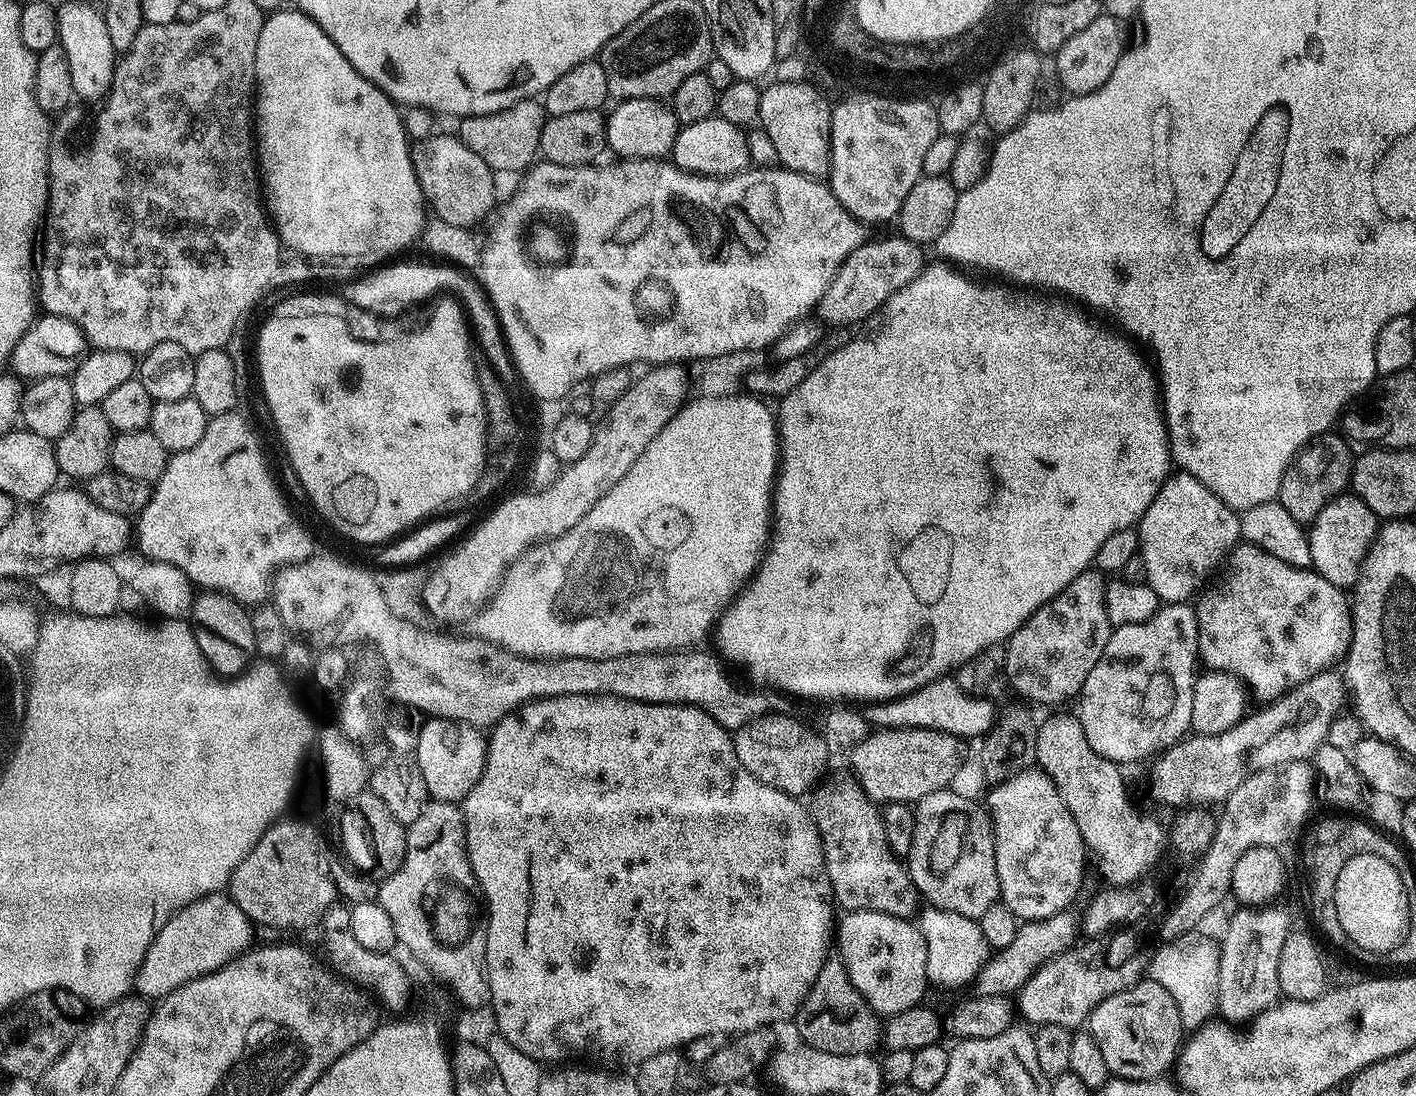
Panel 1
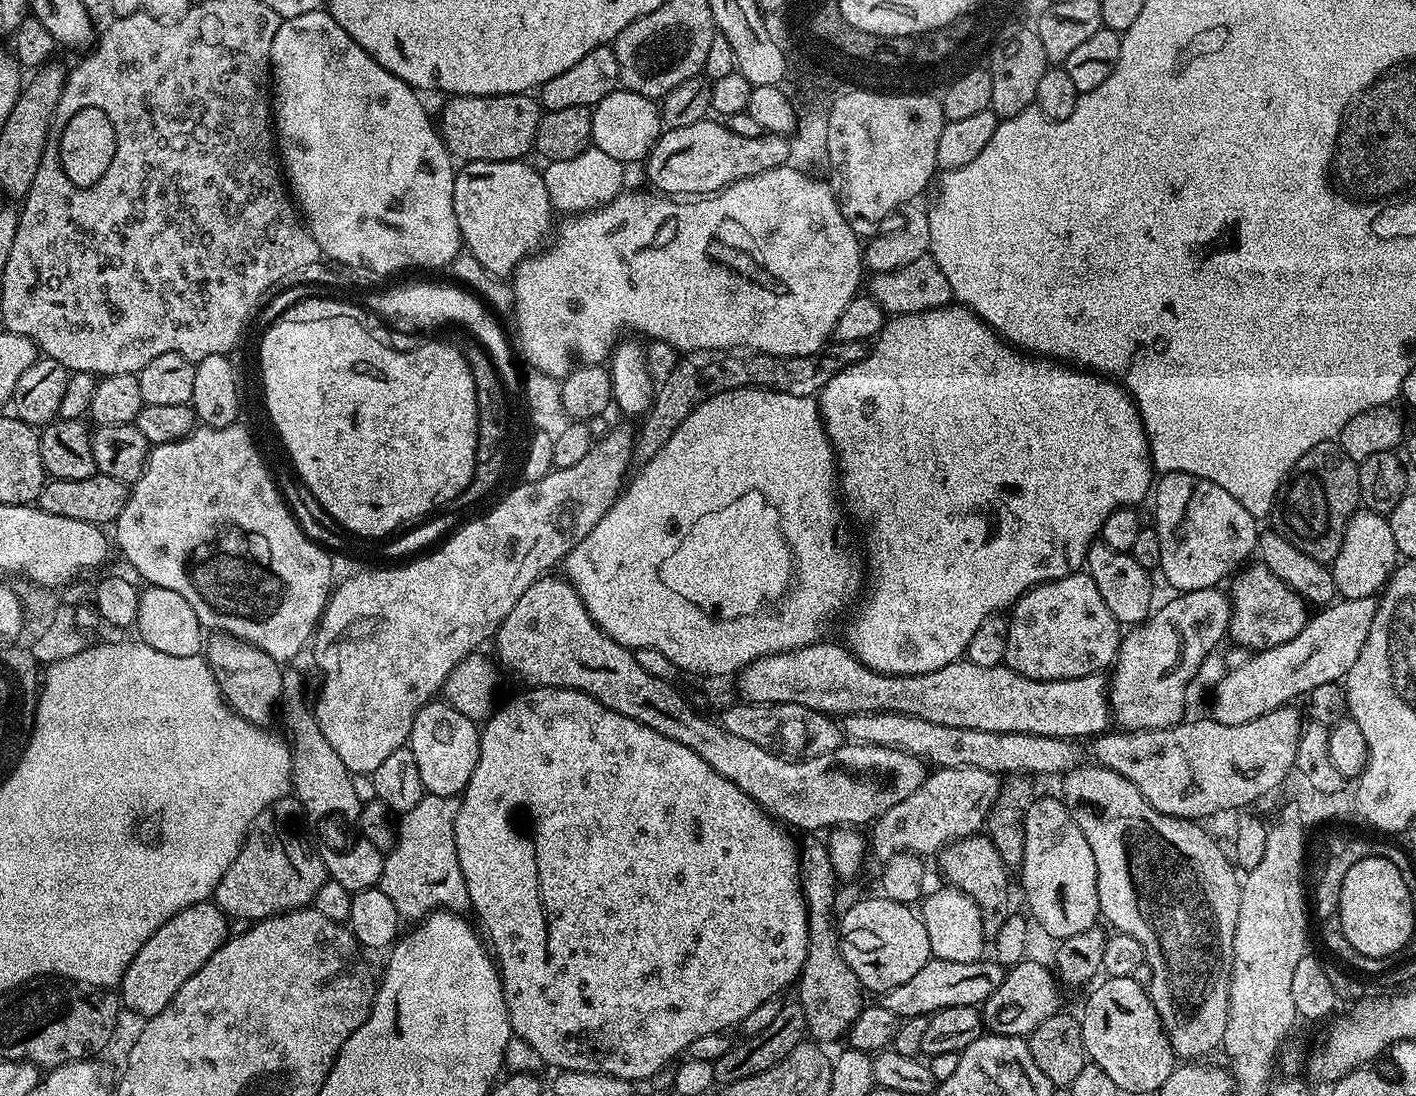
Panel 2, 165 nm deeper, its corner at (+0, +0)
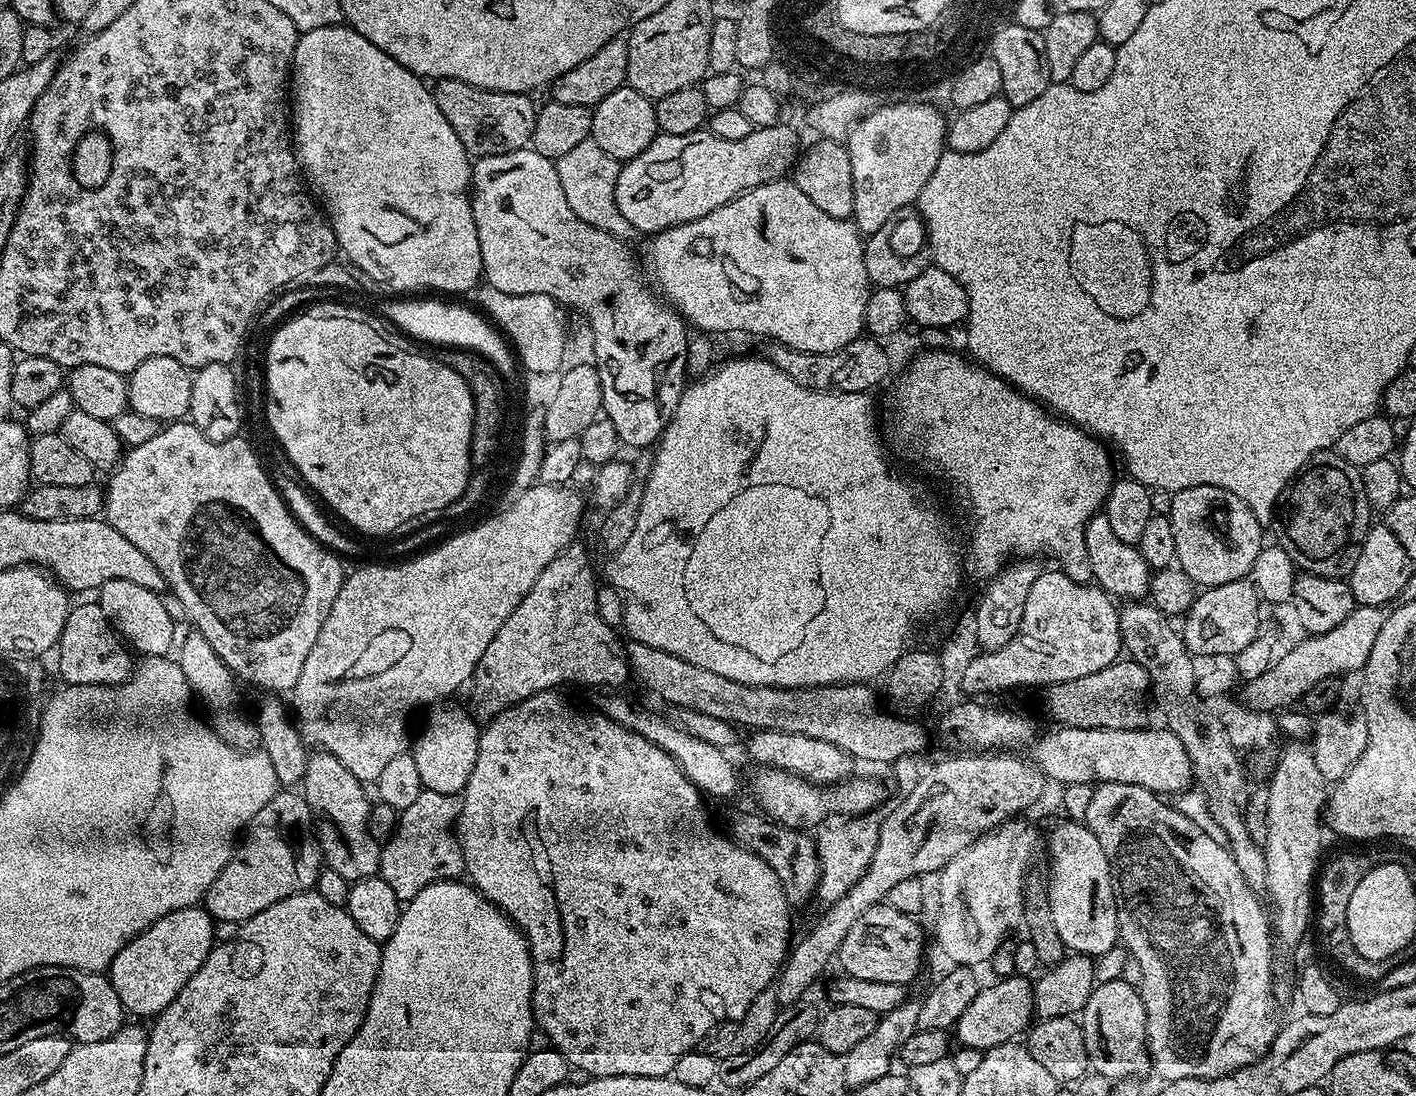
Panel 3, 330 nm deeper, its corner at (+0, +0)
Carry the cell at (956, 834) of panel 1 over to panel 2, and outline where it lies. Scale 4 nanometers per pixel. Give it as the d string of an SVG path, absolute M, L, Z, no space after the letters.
M975 834L955 839L938 852L940 858L940 872L947 883L965 892L978 906L982 918L982 930L985 941L991 942L998 934L1002 922L1006 922L1010 915L1008 909L1008 875L1010 869L1004 864L987 835Z

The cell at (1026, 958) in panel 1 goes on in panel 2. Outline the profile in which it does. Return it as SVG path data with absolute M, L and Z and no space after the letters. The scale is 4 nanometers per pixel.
M988 958L974 962L946 962L931 959L910 982L896 986L894 990L883 993L882 1003L886 1010L901 1018L931 1017L932 1013L950 1006L980 1006L1002 986L1005 969Z

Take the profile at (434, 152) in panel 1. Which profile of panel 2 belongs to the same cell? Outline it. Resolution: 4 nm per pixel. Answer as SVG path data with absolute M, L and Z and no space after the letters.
M474 160L465 163L463 167L464 169L461 167L457 171L454 182L454 214L458 218L463 247L491 276L511 277L515 273L516 265L533 251L532 243L539 238L540 232L547 230L548 223L554 216L554 209L548 200L541 173L537 169L532 169L524 160L506 162Z

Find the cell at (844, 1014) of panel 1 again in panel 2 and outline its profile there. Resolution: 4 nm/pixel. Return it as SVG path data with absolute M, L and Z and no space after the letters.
M812 834L802 844L802 887L808 905L808 957L798 977L798 1002L806 1014L807 1035L813 1041L828 1046L831 1040L847 1037L860 1012L866 1007L865 989L858 974L850 970L840 949L836 884L838 877L828 857L828 846L819 835Z

